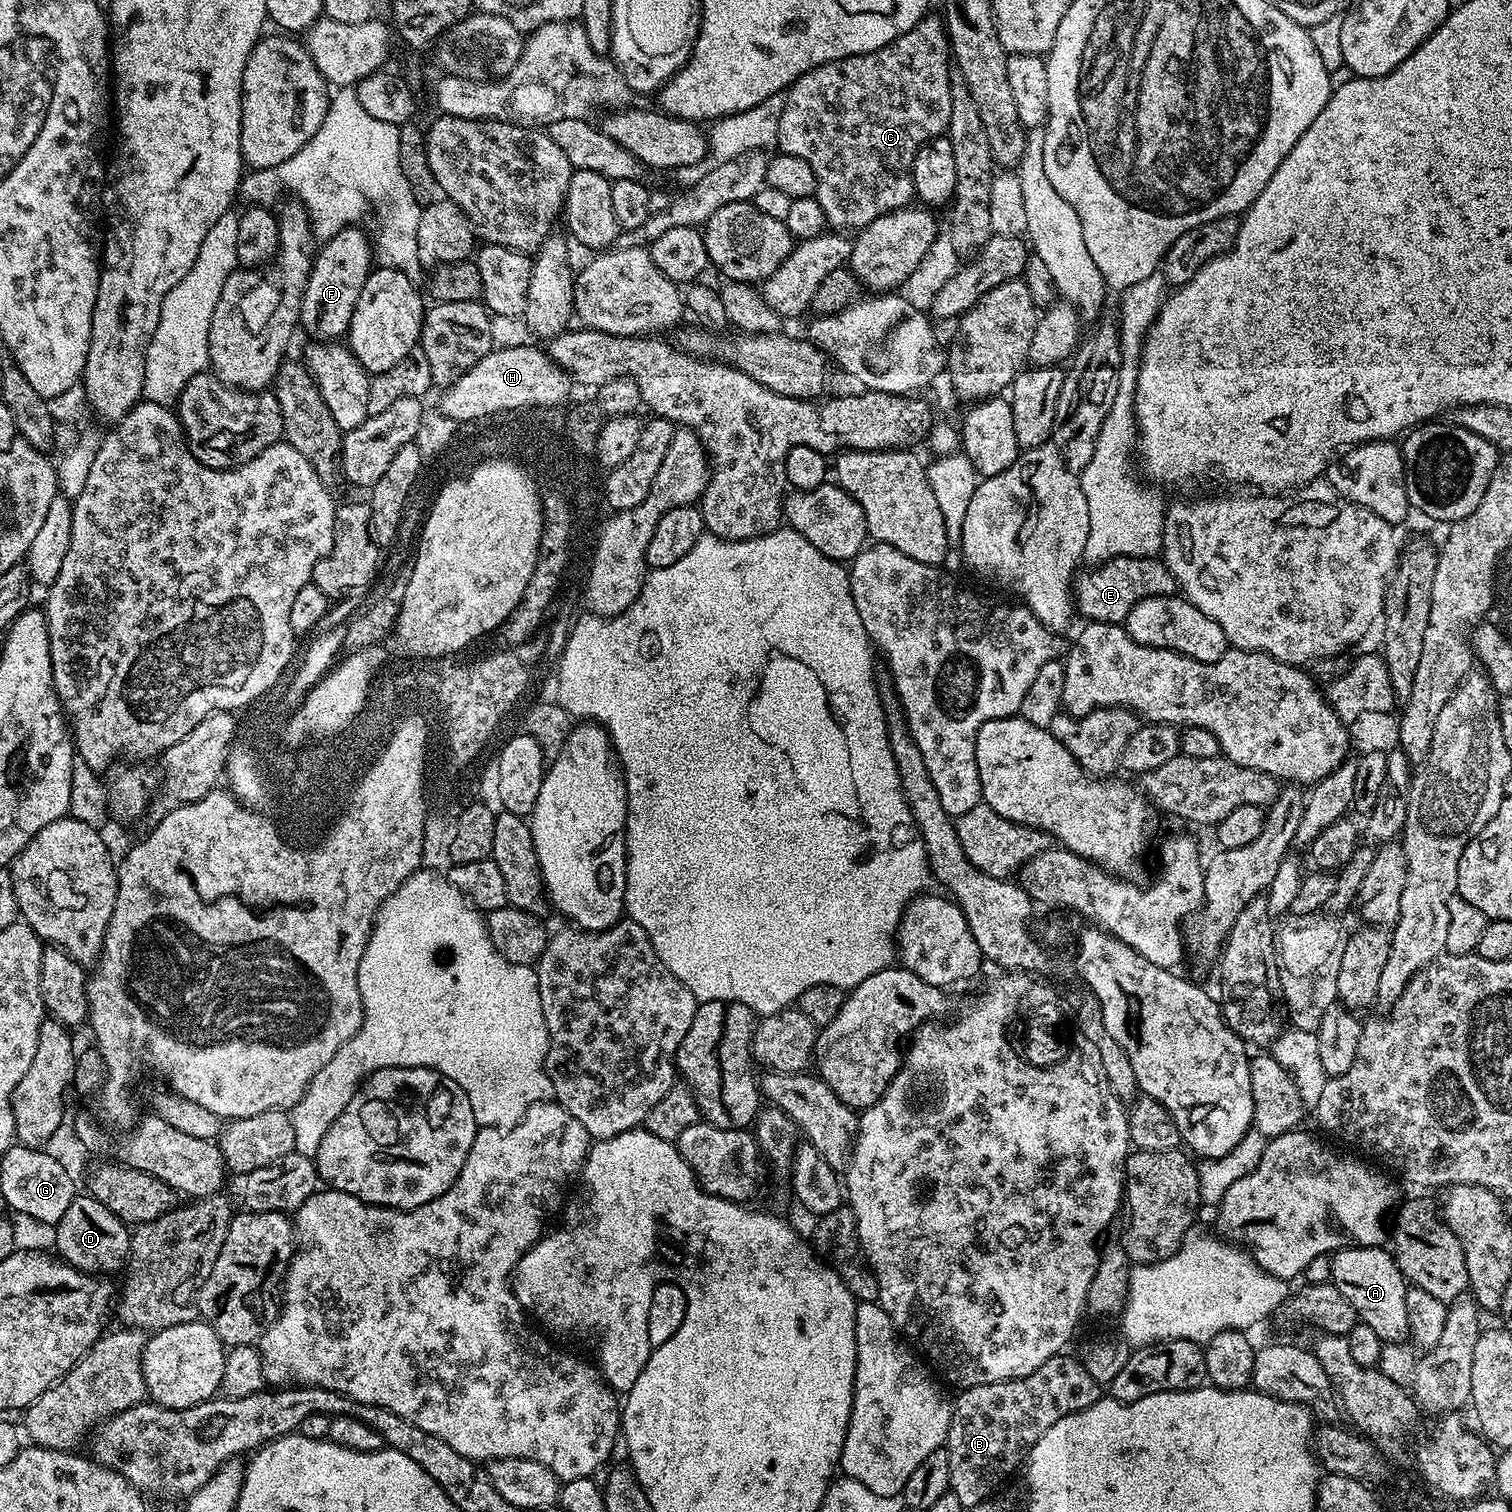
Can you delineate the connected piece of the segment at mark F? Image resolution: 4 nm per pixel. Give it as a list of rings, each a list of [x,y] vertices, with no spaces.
[[[353,226],[344,228],[334,238],[323,241],[319,245],[318,251],[314,256],[312,273],[308,275],[308,281],[304,287],[304,297],[300,307],[299,327],[306,335],[312,336],[316,342],[336,342],[347,333],[350,326],[350,318],[354,314],[354,306],[358,302],[358,294],[362,294],[362,286],[366,286],[366,278],[374,267],[374,244],[363,232],[363,227]]]

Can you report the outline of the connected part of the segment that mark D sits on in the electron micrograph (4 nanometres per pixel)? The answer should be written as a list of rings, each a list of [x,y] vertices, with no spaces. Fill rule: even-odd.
[[[89,1194],[76,1195],[74,1202],[70,1202],[66,1214],[62,1214],[62,1218],[54,1225],[54,1232],[57,1248],[55,1251],[59,1259],[79,1272],[112,1274],[108,1272],[119,1273],[125,1267],[130,1243],[129,1225]]]

